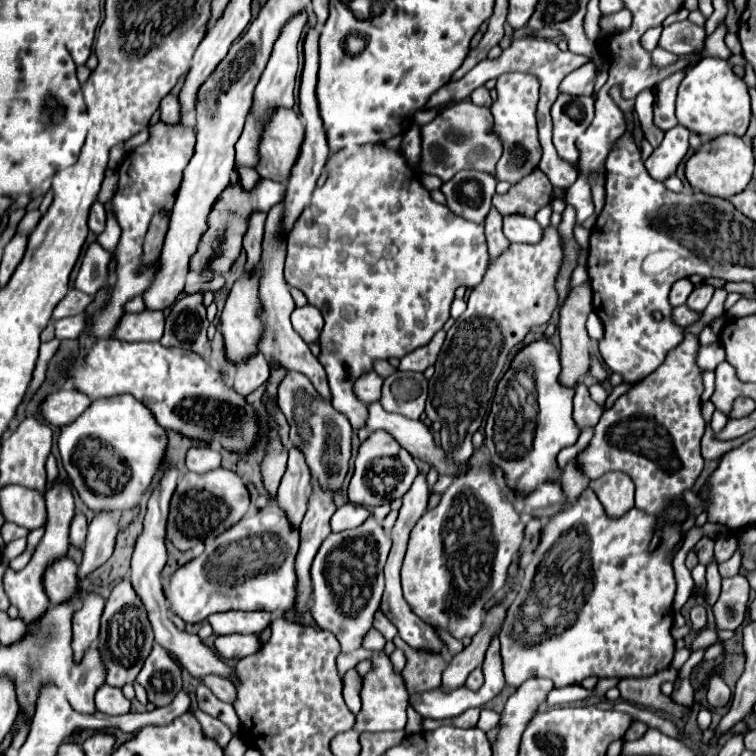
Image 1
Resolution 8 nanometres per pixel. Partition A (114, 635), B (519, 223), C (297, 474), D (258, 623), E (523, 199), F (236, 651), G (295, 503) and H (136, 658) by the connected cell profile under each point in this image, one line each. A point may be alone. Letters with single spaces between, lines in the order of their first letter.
A H
B
C G
D
E
F

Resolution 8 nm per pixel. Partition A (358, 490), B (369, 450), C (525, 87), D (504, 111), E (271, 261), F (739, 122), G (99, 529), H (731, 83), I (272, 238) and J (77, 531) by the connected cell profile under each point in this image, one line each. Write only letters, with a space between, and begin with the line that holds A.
A B
C D
E I
F H
G
J

